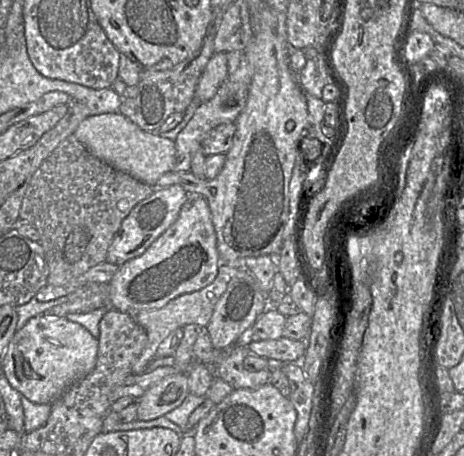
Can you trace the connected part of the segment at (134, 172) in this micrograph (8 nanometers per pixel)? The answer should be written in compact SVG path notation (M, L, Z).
M120 112L87 117L78 126L75 136L91 155L149 186L172 171L175 164L175 141L141 129Z

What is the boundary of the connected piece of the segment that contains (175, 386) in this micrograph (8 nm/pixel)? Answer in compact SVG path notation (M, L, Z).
M177 373L150 387L137 402L137 419L150 421L179 407L190 393L186 373Z

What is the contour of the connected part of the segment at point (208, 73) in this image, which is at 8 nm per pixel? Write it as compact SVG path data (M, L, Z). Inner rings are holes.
M214 53L199 78L195 98L200 102L212 99L226 79L228 79L227 53Z

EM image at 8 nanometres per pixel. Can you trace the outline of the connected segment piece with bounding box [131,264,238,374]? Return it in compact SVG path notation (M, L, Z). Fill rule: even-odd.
M226 264L218 267L218 274L214 281L206 287L191 293L184 293L160 309L144 310L134 315L137 323L146 331L147 343L141 354L132 366L132 374L142 374L150 361L155 357L161 342L177 328L183 328L188 324L198 324L206 328L212 317L214 306L225 292L229 281L237 275L238 270Z

